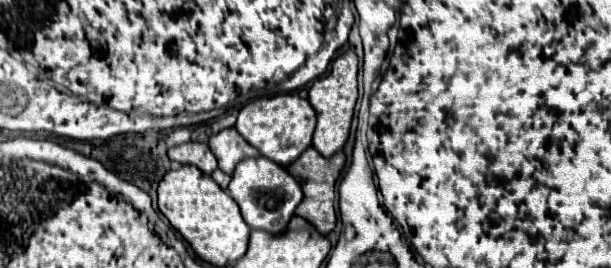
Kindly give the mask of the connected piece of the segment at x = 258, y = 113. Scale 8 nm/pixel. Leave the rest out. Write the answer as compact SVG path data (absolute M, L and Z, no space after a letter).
M297 94L267 96L267 98L259 98L245 104L239 110L235 128L251 146L255 146L261 152L261 156L281 166L289 166L311 144L313 130L315 130L315 110L309 104L309 100Z

